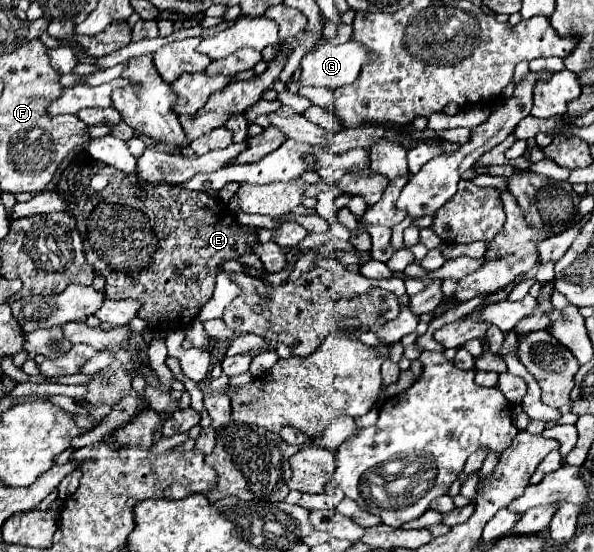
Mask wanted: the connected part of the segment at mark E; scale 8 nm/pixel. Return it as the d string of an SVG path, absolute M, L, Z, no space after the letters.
M80 153L74 161L66 163L69 163L68 167L64 162L60 164L47 189L56 188L66 201L68 213L76 219L78 233L84 241L86 261L106 279L104 295L116 301L128 297L136 299L140 303L138 315L152 331L188 329L200 309L210 301L214 279L220 273L222 263L252 253L258 243L256 227L240 225L222 199L214 199L204 191L166 187L166 183L142 183L136 175L122 175L122 171L116 171L114 167L94 163L88 153Z

